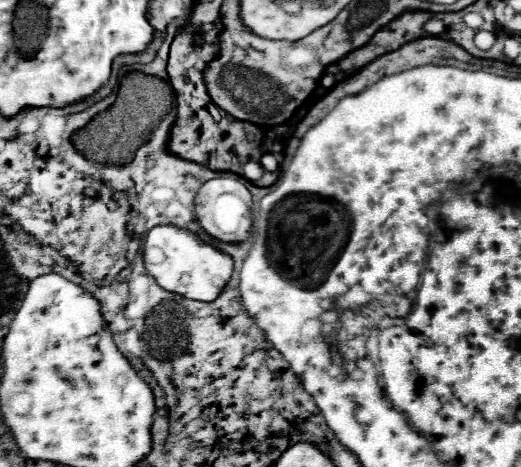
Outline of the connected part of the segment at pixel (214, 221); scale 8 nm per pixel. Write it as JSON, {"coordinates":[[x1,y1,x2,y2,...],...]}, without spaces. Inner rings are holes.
{"coordinates":[[216,177,216,179,206,181,198,190,198,195,194,200,197,221,202,229,210,237,214,237,218,241,230,241,230,243,242,243,244,239,248,239,250,236,252,229,250,203,252,203,252,195,250,195,250,191,246,189,246,185,242,181,224,179,224,177],[224,193,232,193,232,195,224,195]]}

